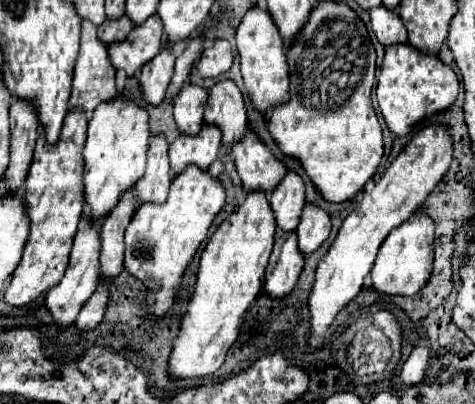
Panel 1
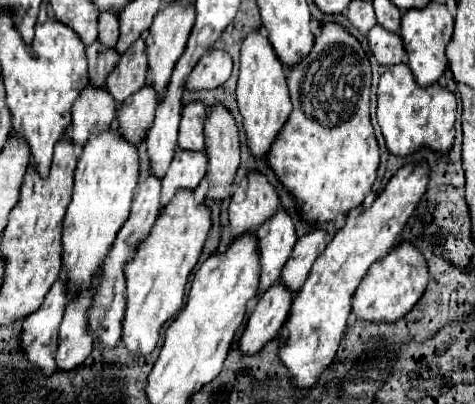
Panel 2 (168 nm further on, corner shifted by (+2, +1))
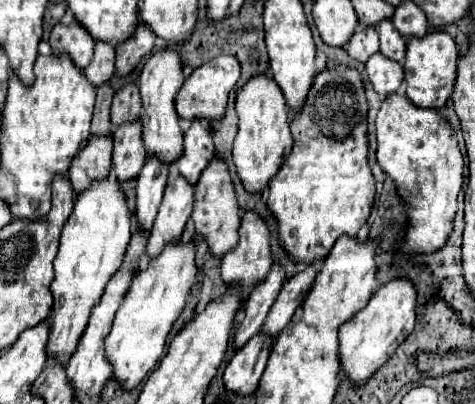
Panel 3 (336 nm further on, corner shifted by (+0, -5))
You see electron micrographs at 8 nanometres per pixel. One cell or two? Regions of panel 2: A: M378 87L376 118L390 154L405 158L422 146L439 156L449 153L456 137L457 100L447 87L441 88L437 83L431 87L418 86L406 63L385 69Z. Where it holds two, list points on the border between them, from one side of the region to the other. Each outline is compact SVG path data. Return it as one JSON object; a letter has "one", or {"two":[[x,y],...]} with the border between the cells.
{"A":"one"}

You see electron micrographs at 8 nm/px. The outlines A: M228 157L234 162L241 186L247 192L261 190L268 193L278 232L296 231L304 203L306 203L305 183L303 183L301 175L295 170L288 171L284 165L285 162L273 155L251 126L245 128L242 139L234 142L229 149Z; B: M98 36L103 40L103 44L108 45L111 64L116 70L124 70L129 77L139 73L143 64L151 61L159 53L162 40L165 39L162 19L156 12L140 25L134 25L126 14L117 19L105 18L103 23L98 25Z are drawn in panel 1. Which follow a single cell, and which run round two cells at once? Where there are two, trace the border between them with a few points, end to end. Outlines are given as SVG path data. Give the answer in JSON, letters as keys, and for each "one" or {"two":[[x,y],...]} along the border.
{"A":{"two":[[287,170],[279,182],[268,193]]},"B":{"two":[[134,25],[123,39],[115,40],[108,46]]}}

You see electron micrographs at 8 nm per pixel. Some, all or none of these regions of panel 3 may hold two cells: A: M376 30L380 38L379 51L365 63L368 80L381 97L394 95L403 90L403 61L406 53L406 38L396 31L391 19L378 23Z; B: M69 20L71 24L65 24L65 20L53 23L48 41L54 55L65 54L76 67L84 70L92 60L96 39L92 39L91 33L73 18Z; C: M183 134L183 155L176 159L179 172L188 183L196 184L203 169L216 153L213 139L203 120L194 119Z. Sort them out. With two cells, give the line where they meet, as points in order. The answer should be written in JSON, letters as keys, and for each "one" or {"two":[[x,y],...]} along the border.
{"A":{"two":[[379,51],[388,58],[402,63]]},"B":"one","C":"one"}

